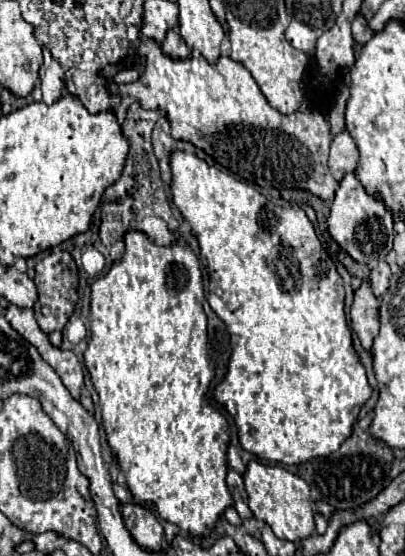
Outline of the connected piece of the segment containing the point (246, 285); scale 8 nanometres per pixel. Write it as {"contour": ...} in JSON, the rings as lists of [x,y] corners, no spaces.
{"contour":[[[173,151],[169,157],[169,167],[171,167],[171,195],[173,195],[173,203],[177,205],[177,209],[181,211],[183,219],[191,225],[193,235],[199,241],[199,253],[207,259],[207,273],[209,273],[209,305],[211,309],[217,313],[217,317],[223,319],[223,323],[227,325],[227,331],[231,335],[231,359],[229,359],[229,367],[227,367],[227,375],[225,379],[213,389],[213,399],[221,401],[221,405],[229,411],[229,415],[235,419],[237,423],[237,433],[239,433],[239,441],[241,447],[261,459],[269,459],[269,461],[281,461],[287,465],[299,465],[303,461],[309,461],[313,457],[325,457],[329,453],[333,453],[335,449],[341,447],[341,443],[351,435],[353,423],[357,421],[357,415],[363,407],[363,403],[371,397],[371,387],[367,383],[365,377],[365,369],[359,363],[359,357],[353,349],[353,341],[351,341],[351,331],[347,327],[347,319],[345,319],[345,311],[343,311],[343,301],[345,301],[345,289],[341,283],[341,277],[333,265],[333,261],[327,257],[327,253],[323,251],[323,247],[319,245],[319,239],[313,231],[311,223],[305,223],[303,219],[307,217],[303,209],[299,207],[279,207],[275,205],[275,229],[279,223],[279,243],[273,241],[271,233],[275,229],[263,229],[257,221],[261,221],[261,213],[263,207],[269,203],[263,195],[251,184],[239,180],[231,173],[223,173],[218,166],[211,167],[207,165],[203,159],[199,159],[195,153],[187,153],[187,151]]]}

